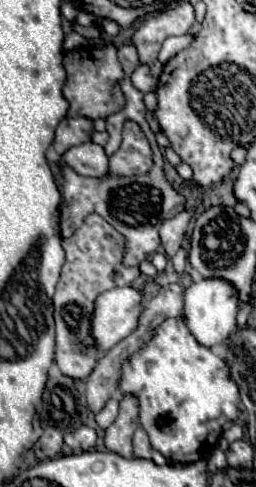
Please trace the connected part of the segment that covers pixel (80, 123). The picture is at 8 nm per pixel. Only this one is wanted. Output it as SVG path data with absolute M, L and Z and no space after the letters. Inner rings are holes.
M79 116L79 118L63 118L55 130L55 140L53 140L53 148L57 154L67 152L73 146L79 146L83 142L91 140L91 134L95 132L93 128L93 120Z

